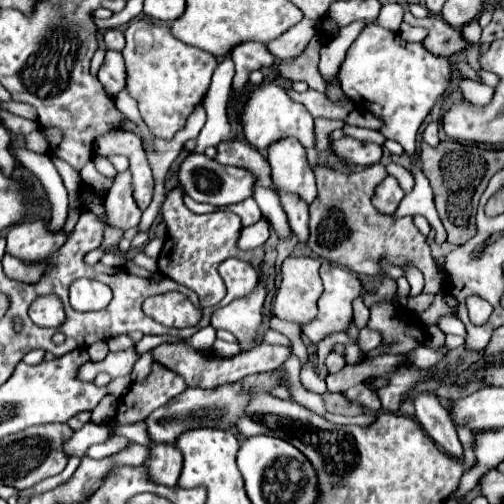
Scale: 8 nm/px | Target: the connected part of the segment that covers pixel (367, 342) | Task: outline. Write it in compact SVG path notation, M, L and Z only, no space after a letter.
M362 329L358 333L358 345L362 349L364 355L368 355L370 351L374 351L378 345L382 343L382 333L376 329Z

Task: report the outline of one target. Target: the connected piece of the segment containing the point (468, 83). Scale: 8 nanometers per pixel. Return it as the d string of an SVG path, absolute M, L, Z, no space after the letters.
M462 77L458 79L458 85L462 89L462 95L466 99L470 99L472 103L476 103L476 105L482 105L482 103L486 105L492 99L492 87L484 85L484 83L476 81L476 79L464 79Z

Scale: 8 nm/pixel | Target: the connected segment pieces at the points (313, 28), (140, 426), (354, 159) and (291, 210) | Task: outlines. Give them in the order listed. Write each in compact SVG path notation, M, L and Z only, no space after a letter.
M302 19L300 23L296 23L292 29L288 29L284 35L280 35L278 39L270 41L266 47L268 51L278 57L280 61L290 61L294 59L300 51L306 49L308 41L316 35L318 31L318 21L312 19Z
M144 422L132 424L132 425L116 425L114 429L115 436L125 436L135 443L150 446L151 440L149 439L146 431L146 425Z
M344 135L340 141L332 141L332 147L338 157L354 165L372 165L382 157L382 147L378 143L364 143L350 135Z
M278 193L278 197L282 201L282 207L284 207L286 215L288 215L290 227L296 233L298 241L306 243L308 241L308 205L302 199L294 197L294 195Z

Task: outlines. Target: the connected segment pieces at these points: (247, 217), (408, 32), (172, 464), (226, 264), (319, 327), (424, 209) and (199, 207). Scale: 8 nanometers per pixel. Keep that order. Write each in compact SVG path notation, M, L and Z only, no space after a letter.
M252 197L240 203L232 204L230 207L226 207L226 209L240 215L242 227L250 227L250 225L254 225L254 223L258 223L262 219L262 213L260 213L260 209L258 209L258 205Z
M402 22L399 35L408 42L421 42L427 35L427 31L424 28L411 27L405 22Z
M164 443L152 447L152 457L146 463L150 479L162 485L176 485L182 471L182 453L174 449L176 445Z
M230 257L230 259L222 261L218 271L220 271L220 277L226 283L226 289L228 289L226 297L218 303L218 307L224 307L224 305L228 305L234 299L246 297L248 293L252 293L252 289L258 283L256 269L250 263L240 261L236 257Z
M322 261L320 277L322 277L322 285L324 285L324 291L322 291L322 295L320 295L320 299L318 299L318 303L320 303L320 313L318 313L318 317L316 317L312 323L308 323L308 325L302 327L302 331L304 331L314 343L322 341L324 337L328 337L328 335L332 335L332 333L342 333L342 331L346 331L346 329L350 327L350 323L352 323L352 319L354 319L354 317L352 317L352 315L354 315L354 311L352 311L352 301L354 301L356 297L360 297L360 293L362 293L362 285L360 285L358 277L356 277L352 271L342 269L340 265L334 265L334 263L330 263L330 261Z
M416 159L416 163L412 163L410 173L414 175L414 189L402 199L394 217L404 217L404 215L422 215L422 217L426 217L428 223L432 225L432 229L436 232L436 243L441 245L446 240L446 231L444 231L444 227L438 219L438 213L434 209L432 189L428 185L428 179L422 173L422 167L420 167L418 159Z
M184 193L184 203L186 203L186 207L188 207L188 209L192 209L194 213L212 213L212 211L218 211L218 209L220 209L220 207L216 207L216 205L198 203L198 201L194 201L192 197L188 197L186 193Z

